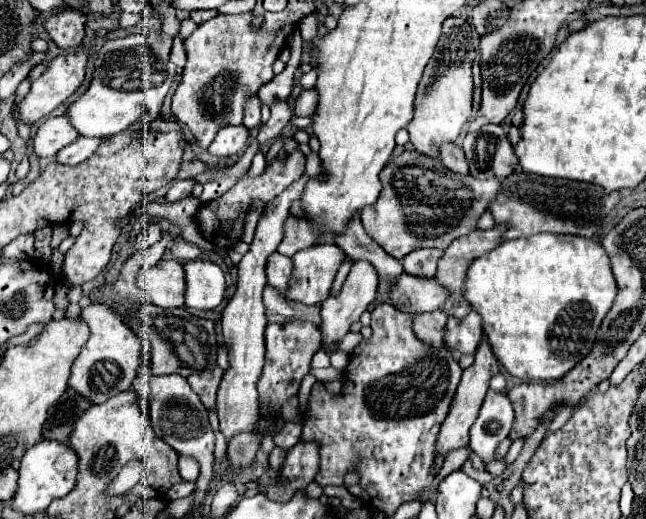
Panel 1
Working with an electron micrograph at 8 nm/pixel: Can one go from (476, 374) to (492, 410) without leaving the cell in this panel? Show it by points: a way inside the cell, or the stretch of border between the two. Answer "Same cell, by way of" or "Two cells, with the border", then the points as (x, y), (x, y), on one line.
Two cells, with the border (468, 447), (471, 427), (477, 420), (486, 394), (490, 390)

